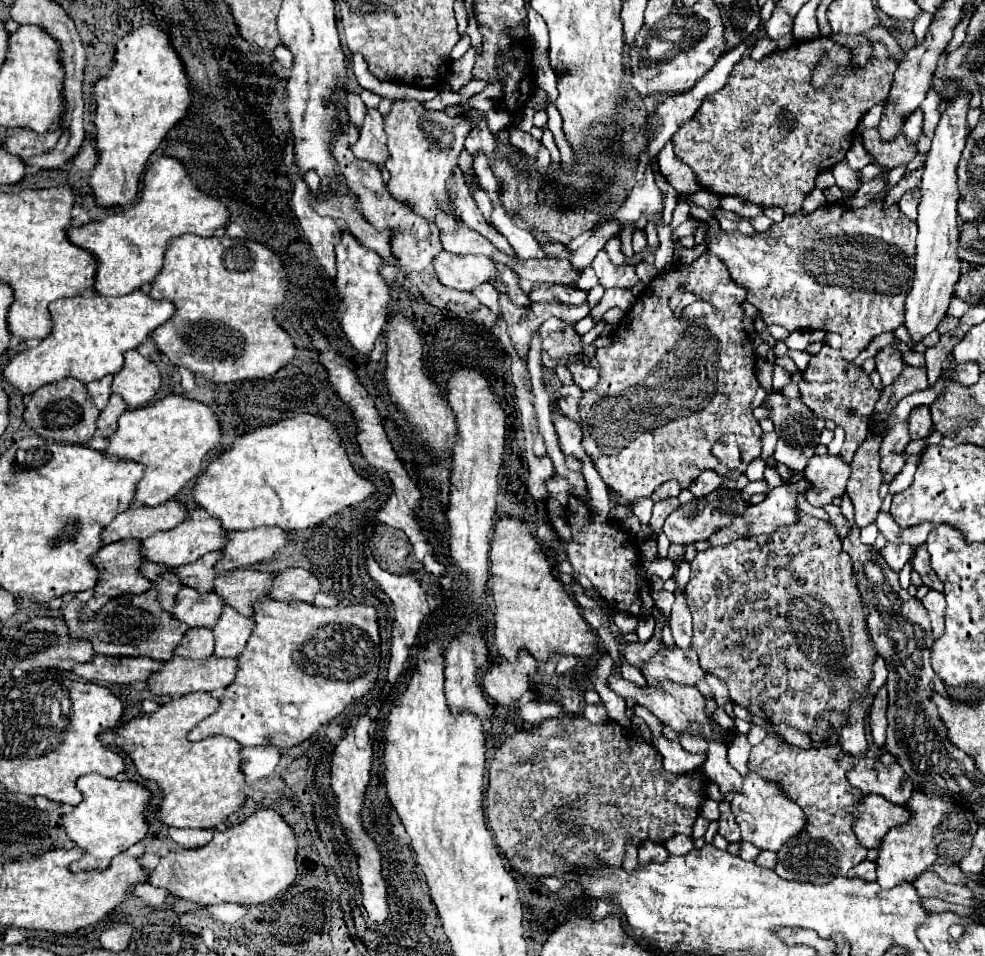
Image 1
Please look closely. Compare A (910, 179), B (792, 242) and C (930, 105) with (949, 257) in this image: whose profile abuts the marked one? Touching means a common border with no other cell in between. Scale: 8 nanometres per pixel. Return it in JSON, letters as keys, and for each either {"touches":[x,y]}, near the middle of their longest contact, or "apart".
{"A":{"touches":[921,178]},"B":{"touches":[904,307]},"C":{"touches":[936,126]}}

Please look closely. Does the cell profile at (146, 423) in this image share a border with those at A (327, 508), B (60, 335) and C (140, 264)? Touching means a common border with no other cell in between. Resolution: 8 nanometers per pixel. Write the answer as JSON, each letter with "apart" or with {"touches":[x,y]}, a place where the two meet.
{"A":{"touches":[208,464]},"B":"apart","C":"apart"}

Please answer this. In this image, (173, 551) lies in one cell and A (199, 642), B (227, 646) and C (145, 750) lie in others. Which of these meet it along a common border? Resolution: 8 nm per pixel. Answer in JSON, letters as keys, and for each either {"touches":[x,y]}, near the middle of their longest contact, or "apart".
{"A":"apart","B":"apart","C":"apart"}

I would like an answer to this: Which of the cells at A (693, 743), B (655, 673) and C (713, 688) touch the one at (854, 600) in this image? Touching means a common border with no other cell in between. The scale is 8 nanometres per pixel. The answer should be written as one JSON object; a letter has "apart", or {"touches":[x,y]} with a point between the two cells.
{"A":"apart","B":{"touches":[698,660]},"C":{"touches":[724,682]}}

